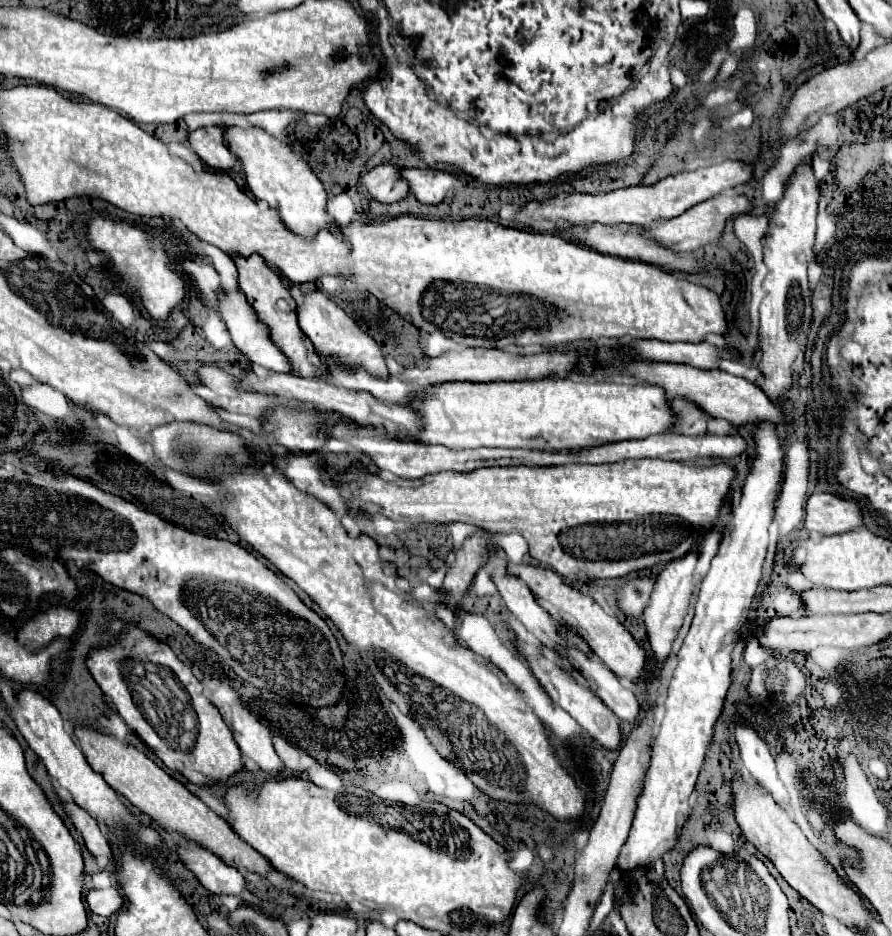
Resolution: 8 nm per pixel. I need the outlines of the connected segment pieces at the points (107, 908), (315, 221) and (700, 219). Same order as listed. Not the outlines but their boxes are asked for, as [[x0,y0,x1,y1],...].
[[86,888,124,916],[222,124,334,236],[646,196,752,252]]

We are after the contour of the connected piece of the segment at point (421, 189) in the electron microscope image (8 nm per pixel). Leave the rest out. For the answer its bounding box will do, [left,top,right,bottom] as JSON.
[400,168,458,204]

